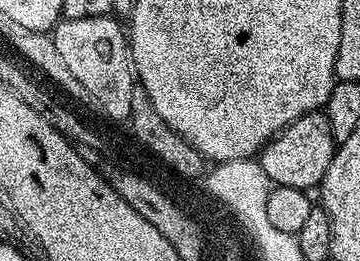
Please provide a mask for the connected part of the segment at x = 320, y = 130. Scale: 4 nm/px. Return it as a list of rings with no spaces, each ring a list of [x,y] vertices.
[[[318,110],[309,112],[294,124],[288,124],[283,131],[277,133],[259,153],[263,170],[267,170],[267,178],[274,185],[282,184],[292,188],[313,190],[327,174],[327,166],[331,166],[333,153],[339,144],[333,138],[331,124],[326,113]]]

